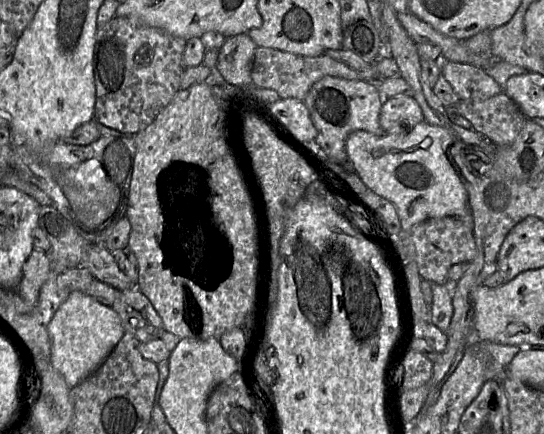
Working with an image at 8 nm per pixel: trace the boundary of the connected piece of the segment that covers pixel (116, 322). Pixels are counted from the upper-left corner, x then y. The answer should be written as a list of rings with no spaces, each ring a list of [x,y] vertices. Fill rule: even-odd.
[[[72,291],[48,324],[51,342],[50,361],[70,388],[91,376],[123,337],[119,315],[82,291]]]

